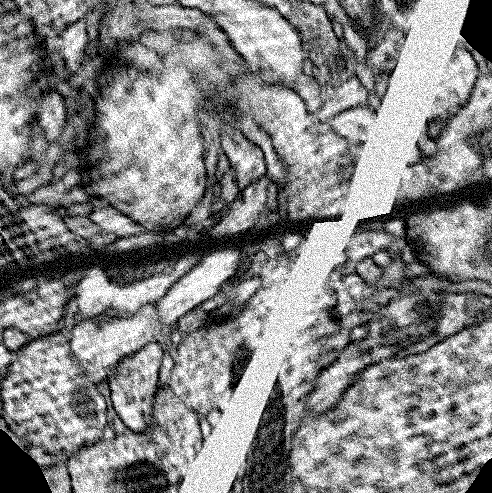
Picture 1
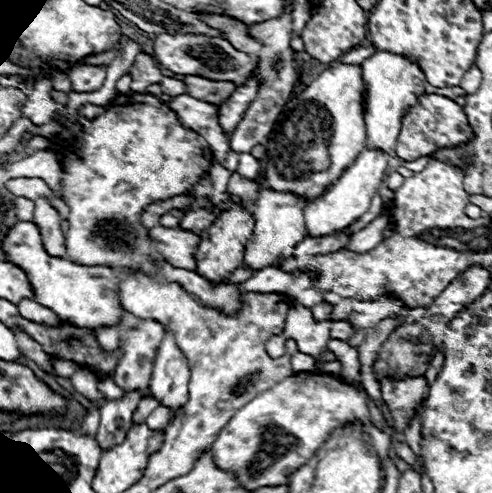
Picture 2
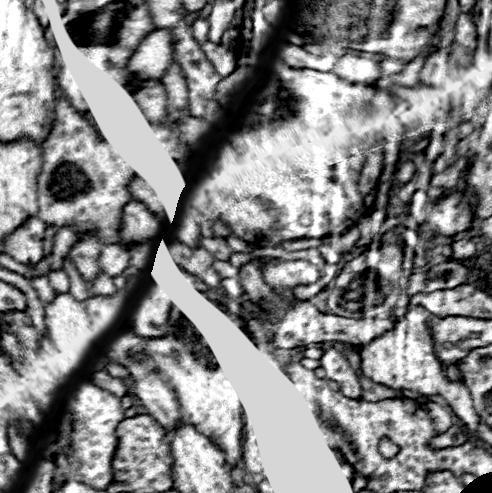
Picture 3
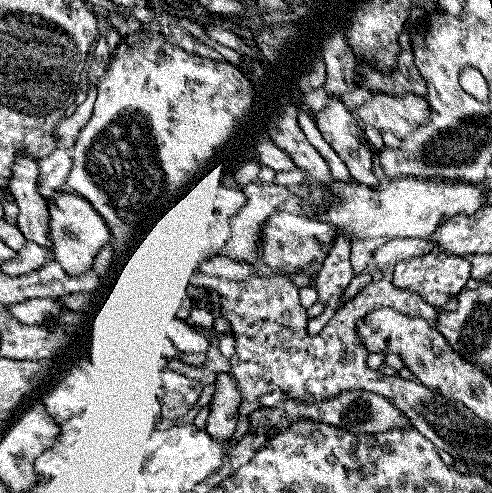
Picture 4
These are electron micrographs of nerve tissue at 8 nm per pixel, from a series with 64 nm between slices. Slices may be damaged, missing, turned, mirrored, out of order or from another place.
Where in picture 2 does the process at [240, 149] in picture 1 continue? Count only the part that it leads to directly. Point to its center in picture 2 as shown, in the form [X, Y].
[176, 244]

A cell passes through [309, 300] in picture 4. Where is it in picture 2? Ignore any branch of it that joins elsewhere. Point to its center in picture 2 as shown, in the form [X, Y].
[367, 238]

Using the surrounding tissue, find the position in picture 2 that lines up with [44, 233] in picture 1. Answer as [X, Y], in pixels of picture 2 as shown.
[192, 53]

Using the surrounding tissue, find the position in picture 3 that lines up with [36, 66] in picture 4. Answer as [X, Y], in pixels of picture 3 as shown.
[342, 1]

